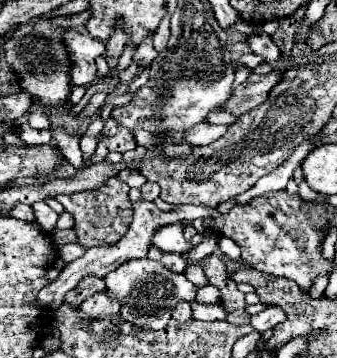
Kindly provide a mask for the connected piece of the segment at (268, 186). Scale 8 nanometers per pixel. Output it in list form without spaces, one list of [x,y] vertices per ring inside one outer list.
[[[311,140],[301,142],[301,144],[295,148],[295,152],[293,152],[293,154],[291,154],[279,168],[275,168],[271,174],[263,176],[253,188],[249,188],[249,190],[243,192],[241,196],[237,196],[237,202],[239,202],[239,204],[247,204],[247,202],[249,202],[251,198],[255,198],[255,196],[283,190],[283,188],[287,186],[287,182],[289,182],[293,170],[295,170],[297,166],[301,166],[301,162],[305,160],[305,156],[311,152],[313,146],[317,146],[317,144],[313,144]]]

